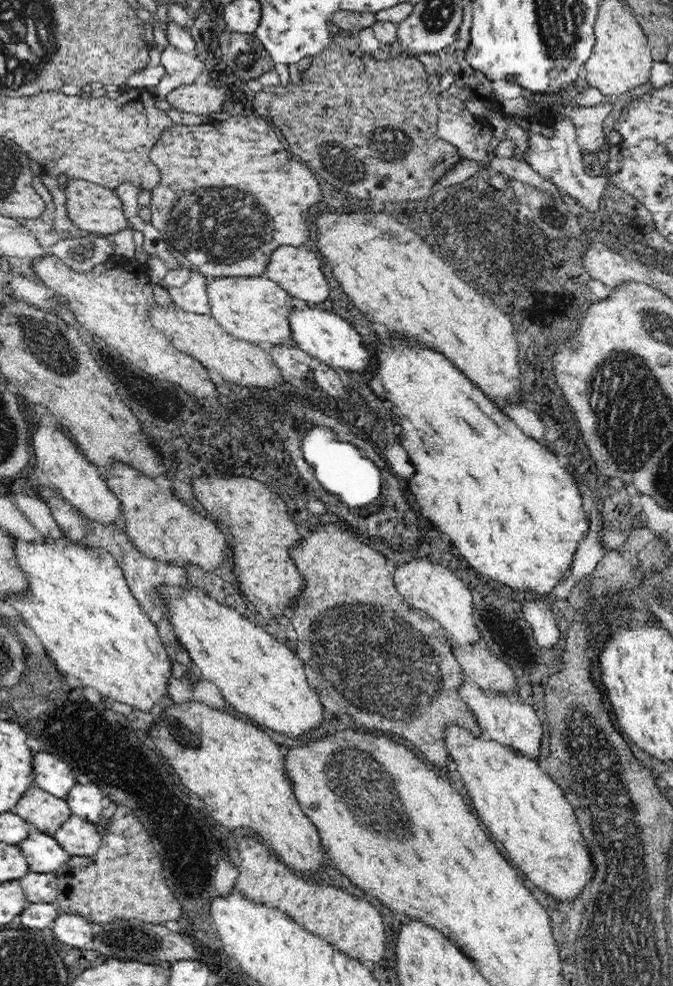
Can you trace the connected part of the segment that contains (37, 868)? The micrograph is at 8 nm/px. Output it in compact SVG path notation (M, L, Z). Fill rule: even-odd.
M31 825L26 840L17 846L29 861L30 870L38 874L54 873L71 857L53 836L40 832L34 825Z

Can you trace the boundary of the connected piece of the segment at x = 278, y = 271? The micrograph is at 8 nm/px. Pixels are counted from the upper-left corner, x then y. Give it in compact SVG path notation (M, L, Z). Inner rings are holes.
M302 246L278 247L270 257L266 277L281 285L289 295L306 302L326 304L330 286L322 274L320 258Z

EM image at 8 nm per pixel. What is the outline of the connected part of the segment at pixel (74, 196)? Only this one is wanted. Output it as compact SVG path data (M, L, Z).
M62 179L62 189L66 195L66 209L68 217L80 230L100 235L110 235L131 228L122 210L122 201L116 194L116 190L94 184L86 180Z

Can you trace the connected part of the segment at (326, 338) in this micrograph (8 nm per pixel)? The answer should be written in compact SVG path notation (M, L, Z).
M317 308L298 309L292 313L294 346L307 352L310 356L320 359L328 366L336 366L350 372L373 372L374 362L372 354L362 342L362 336L334 312L328 308L319 310Z

